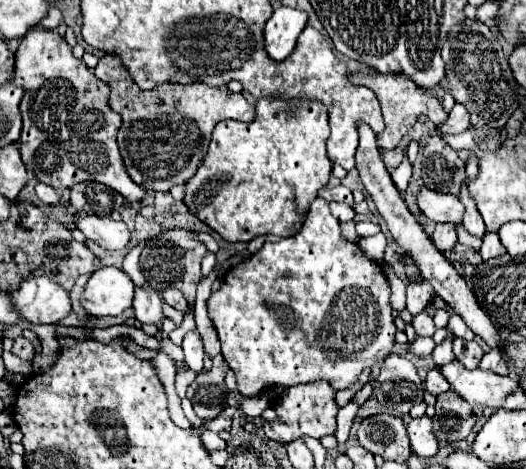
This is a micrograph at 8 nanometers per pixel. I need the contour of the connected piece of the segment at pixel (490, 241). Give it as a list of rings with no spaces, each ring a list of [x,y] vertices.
[[[487,232],[487,234],[483,236],[483,244],[481,244],[481,248],[479,248],[479,254],[481,254],[483,260],[503,256],[503,254],[505,254],[505,248],[503,248],[499,236],[493,234],[493,232]]]

